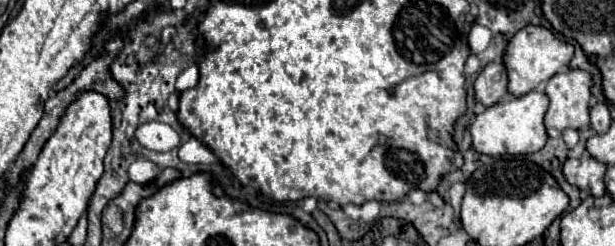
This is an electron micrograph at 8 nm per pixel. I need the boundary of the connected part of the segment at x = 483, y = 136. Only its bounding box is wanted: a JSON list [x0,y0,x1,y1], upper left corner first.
[471,90,547,156]

